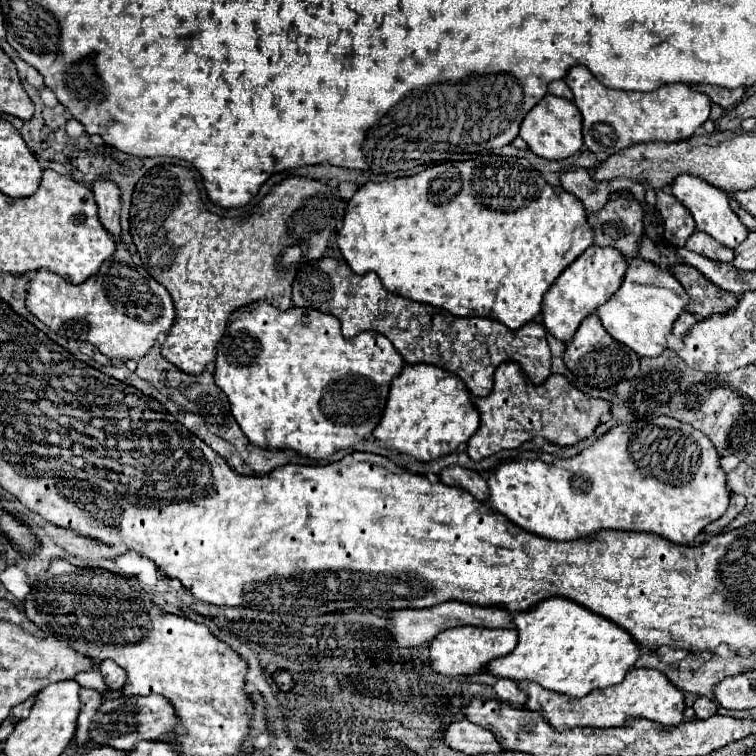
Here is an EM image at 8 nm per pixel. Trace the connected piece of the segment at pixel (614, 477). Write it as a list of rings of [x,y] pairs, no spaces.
[[[657,417],[657,419],[649,419],[649,421],[641,421],[641,423],[627,423],[627,425],[617,425],[613,427],[609,433],[605,433],[603,437],[599,437],[591,447],[583,449],[577,457],[573,459],[555,459],[553,455],[547,453],[539,453],[539,457],[535,461],[511,461],[511,463],[503,463],[501,467],[497,467],[489,479],[489,505],[505,515],[511,523],[519,525],[521,529],[527,529],[533,535],[551,539],[551,541],[573,541],[573,539],[581,539],[581,537],[589,537],[601,529],[617,529],[617,531],[647,531],[647,533],[655,533],[661,535],[673,543],[691,543],[703,529],[705,525],[709,525],[711,521],[715,521],[719,515],[723,515],[729,507],[729,489],[727,489],[727,475],[719,465],[719,455],[713,447],[713,443],[697,429],[693,429],[687,423],[681,423],[677,419],[671,417]]]

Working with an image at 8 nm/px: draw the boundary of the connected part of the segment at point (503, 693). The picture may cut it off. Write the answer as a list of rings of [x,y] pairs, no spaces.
[[[497,679],[497,683],[493,685],[499,699],[509,703],[509,705],[515,705],[515,707],[523,707],[525,701],[527,701],[527,695],[517,687],[515,681],[509,681],[509,679]]]

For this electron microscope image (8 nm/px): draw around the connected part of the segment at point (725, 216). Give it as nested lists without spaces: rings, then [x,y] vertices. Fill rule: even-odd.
[[[681,175],[675,179],[675,183],[671,185],[671,193],[691,211],[697,229],[705,231],[707,235],[711,235],[717,243],[721,243],[723,247],[735,249],[739,243],[745,241],[745,225],[741,223],[741,219],[735,215],[735,211],[729,205],[729,197],[725,191],[715,189],[713,185],[707,185],[701,179],[695,179],[691,175]]]

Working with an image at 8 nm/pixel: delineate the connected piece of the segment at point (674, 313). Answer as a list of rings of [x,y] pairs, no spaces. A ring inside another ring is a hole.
[[[641,257],[629,263],[623,285],[615,295],[603,303],[597,311],[605,331],[633,349],[639,357],[657,357],[667,349],[667,335],[679,313],[689,303],[689,297],[681,283],[665,269],[659,269],[655,263],[649,263]]]

